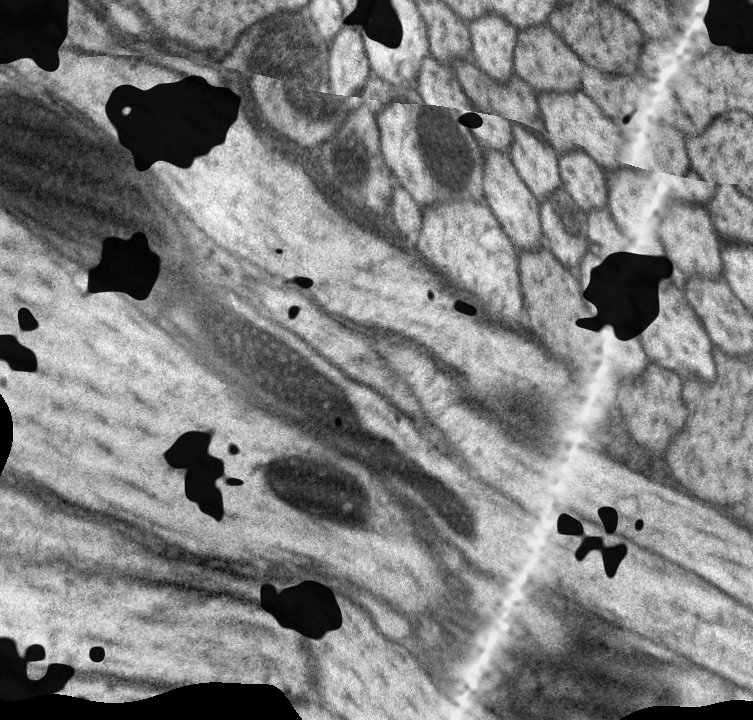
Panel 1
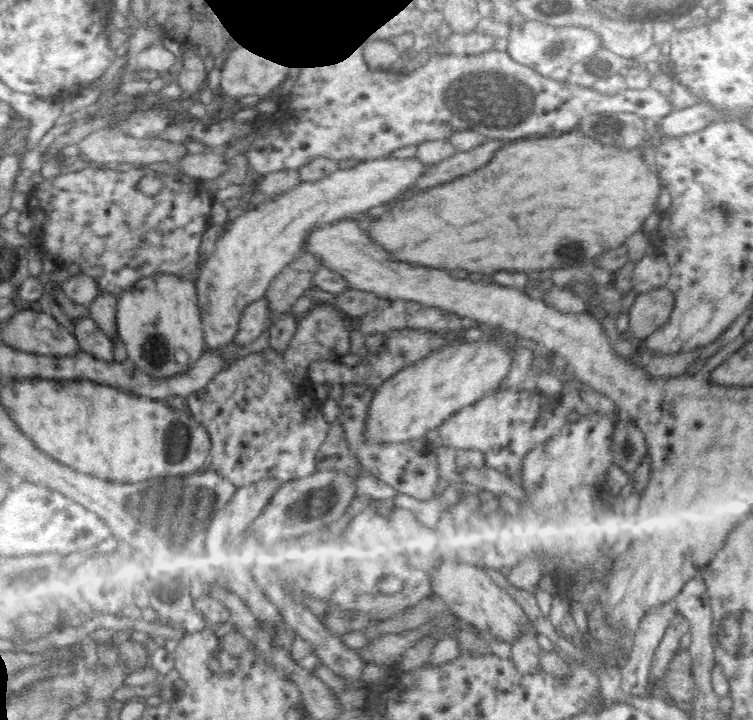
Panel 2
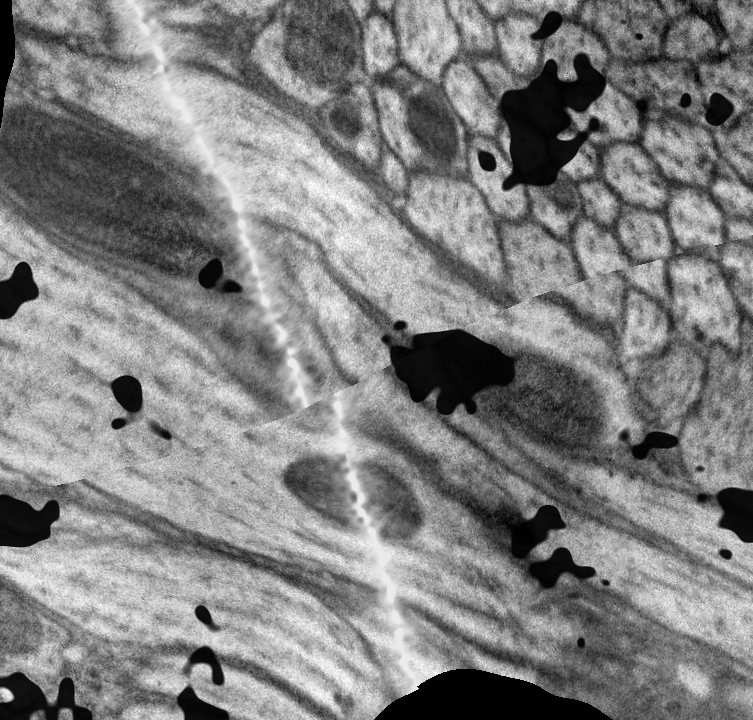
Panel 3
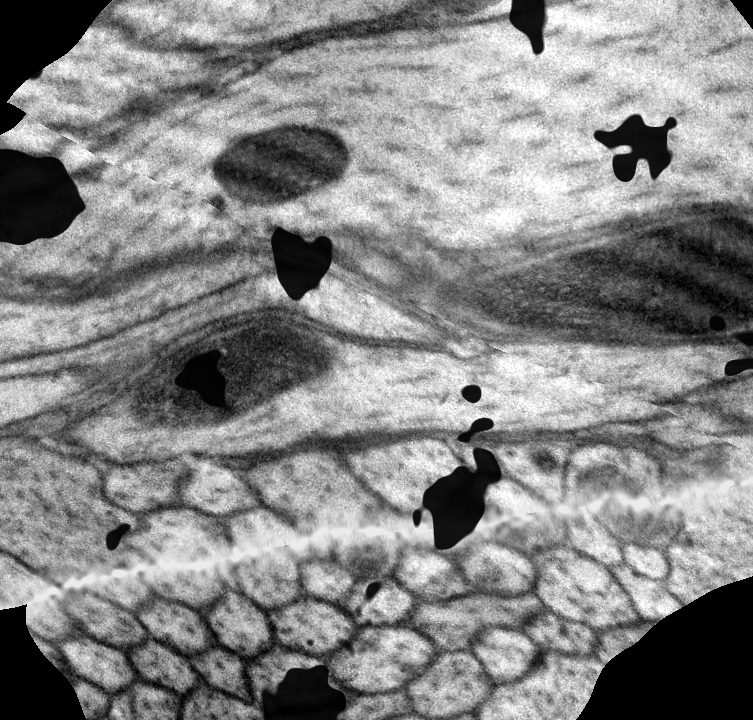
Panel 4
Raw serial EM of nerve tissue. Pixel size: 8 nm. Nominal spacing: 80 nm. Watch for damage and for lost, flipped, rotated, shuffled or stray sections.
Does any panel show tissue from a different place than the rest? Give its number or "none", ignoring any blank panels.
2

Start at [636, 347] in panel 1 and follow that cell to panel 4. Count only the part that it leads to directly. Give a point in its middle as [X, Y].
[215, 489]

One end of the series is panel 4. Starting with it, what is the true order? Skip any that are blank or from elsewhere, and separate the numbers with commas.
4, 3, 1

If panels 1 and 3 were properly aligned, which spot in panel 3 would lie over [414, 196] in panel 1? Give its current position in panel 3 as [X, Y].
[405, 174]

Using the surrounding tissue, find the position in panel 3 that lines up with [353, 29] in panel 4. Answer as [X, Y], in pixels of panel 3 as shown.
[223, 548]

